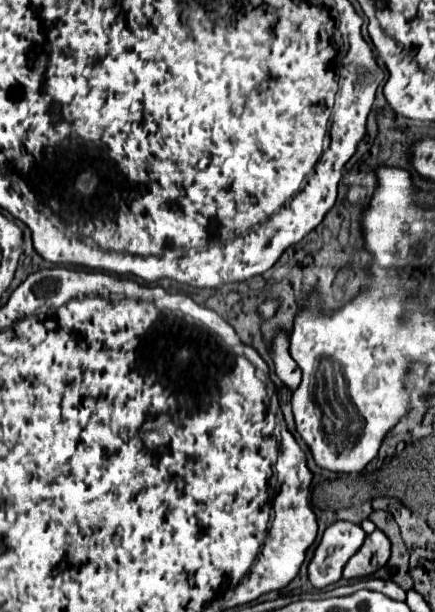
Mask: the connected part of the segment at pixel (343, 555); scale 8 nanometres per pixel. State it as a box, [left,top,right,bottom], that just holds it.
[308,521,366,589]

